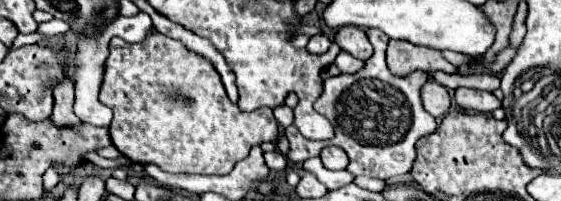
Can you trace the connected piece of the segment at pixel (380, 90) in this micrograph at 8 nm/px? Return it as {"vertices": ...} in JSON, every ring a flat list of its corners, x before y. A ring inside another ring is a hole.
{"vertices":[[367,29,373,45,373,55,361,71,341,73,325,79,323,93,315,101,315,111,327,115,335,127,335,137,329,141,309,141,293,125,285,129,289,139,289,159,303,163,307,157,317,157,323,143,341,147,349,155,347,171,351,175,367,175,375,179,389,179,411,171,415,161,415,143,437,129,437,121,425,111,421,103,421,87,429,81,429,73,419,71,409,77,395,77,389,73,386,49,390,38,379,29]]}

